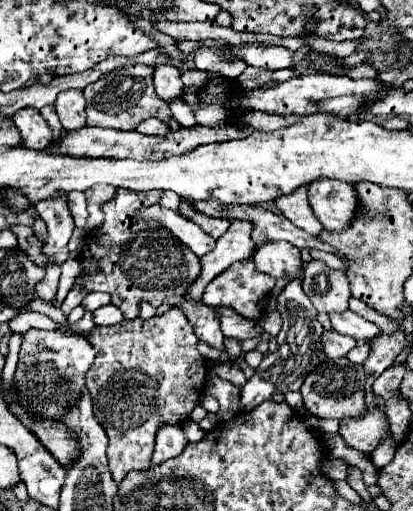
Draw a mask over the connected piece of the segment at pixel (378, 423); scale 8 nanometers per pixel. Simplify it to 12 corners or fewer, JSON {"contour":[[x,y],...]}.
{"contour":[[367,391],[359,425],[341,425],[349,447],[371,455],[389,435],[389,421]]}

